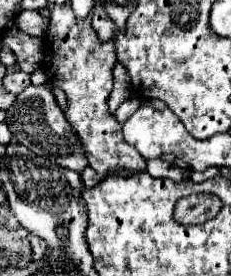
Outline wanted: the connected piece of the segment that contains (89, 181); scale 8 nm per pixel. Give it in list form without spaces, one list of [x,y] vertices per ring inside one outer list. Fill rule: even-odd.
[[[85,167],[85,169],[81,171],[81,181],[83,181],[85,189],[91,189],[91,187],[95,187],[95,185],[101,181],[101,177],[99,177],[91,167]]]

